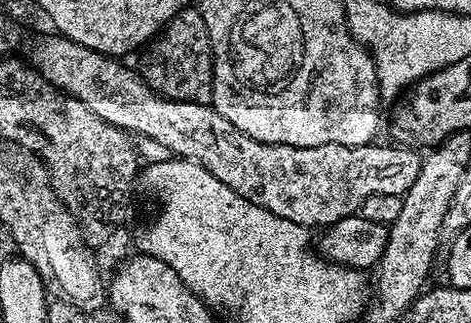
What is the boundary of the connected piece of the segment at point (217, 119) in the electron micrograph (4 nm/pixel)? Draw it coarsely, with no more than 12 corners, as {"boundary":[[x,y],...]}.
{"boundary":[[67,37],[26,59],[278,217],[328,228],[403,196],[409,146],[262,143]]}

